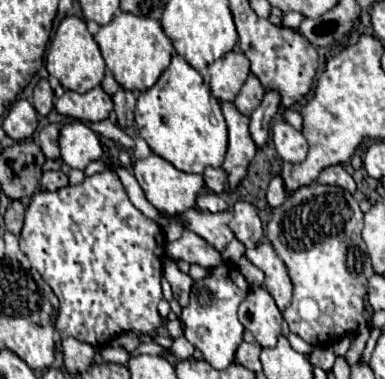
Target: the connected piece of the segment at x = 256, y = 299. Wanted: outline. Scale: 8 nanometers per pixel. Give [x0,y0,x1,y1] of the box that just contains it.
[238,286,282,346]

